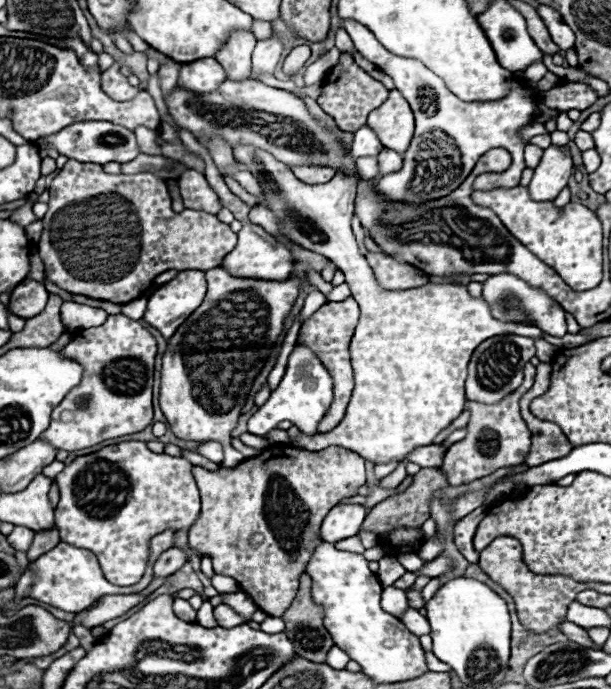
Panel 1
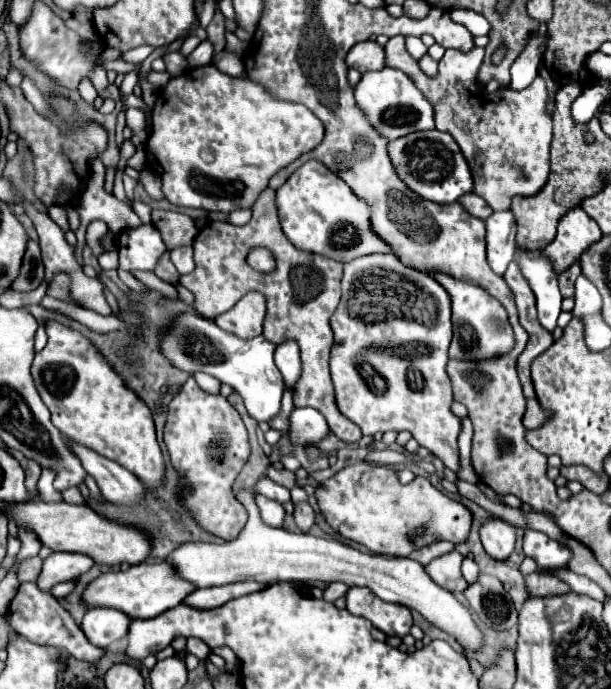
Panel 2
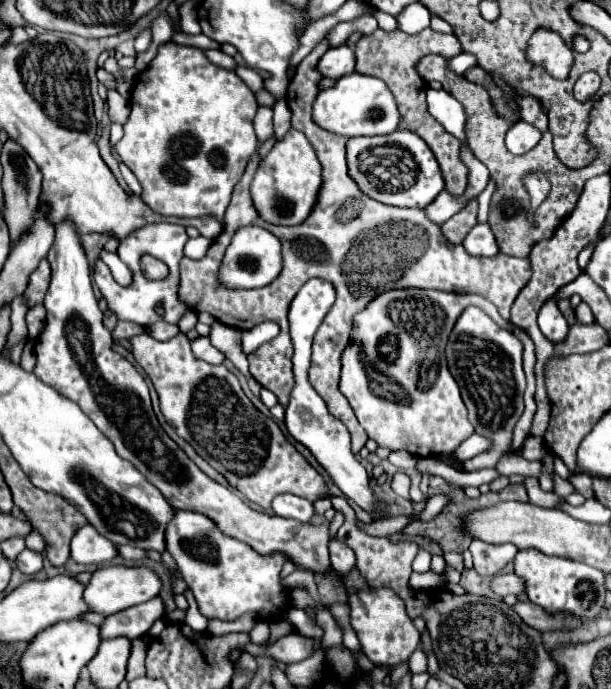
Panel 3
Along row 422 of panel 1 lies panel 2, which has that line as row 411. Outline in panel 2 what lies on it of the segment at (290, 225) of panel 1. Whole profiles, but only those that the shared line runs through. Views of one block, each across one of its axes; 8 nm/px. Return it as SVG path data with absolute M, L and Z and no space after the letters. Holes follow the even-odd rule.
M392 254L360 256L344 266L342 300L330 318L330 326L334 332L334 346L330 350L330 374L336 390L338 410L348 420L352 420L364 436L374 436L376 432L388 430L412 432L420 446L428 448L436 458L440 458L446 468L458 472L460 454L456 438L460 432L460 418L456 418L450 412L452 386L446 374L448 346L452 340L448 292L432 276L404 266ZM412 308L414 312L420 312L418 308L422 308L420 322L416 322L416 316L412 316ZM354 312L400 312L400 318L388 318L382 322L366 324L360 318L354 318Z

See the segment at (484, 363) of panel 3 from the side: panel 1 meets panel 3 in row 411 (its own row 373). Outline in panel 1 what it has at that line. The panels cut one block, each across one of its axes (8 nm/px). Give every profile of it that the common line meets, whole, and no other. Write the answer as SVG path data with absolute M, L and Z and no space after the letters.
M502 334L484 340L472 354L468 364L468 378L466 378L466 398L472 402L482 404L496 404L510 392L514 392L524 378L524 364L536 354L534 340L518 334Z

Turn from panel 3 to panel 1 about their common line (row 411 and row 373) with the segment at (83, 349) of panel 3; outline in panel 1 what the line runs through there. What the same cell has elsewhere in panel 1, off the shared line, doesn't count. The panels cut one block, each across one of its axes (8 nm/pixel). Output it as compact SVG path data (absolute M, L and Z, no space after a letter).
M110 314L102 326L82 330L78 336L74 336L62 348L62 356L78 362L84 368L82 380L66 394L66 398L58 406L54 406L50 426L40 434L38 440L48 442L56 450L74 452L100 444L108 438L140 432L152 422L152 376L154 376L156 340L136 320L130 320L122 314Z

